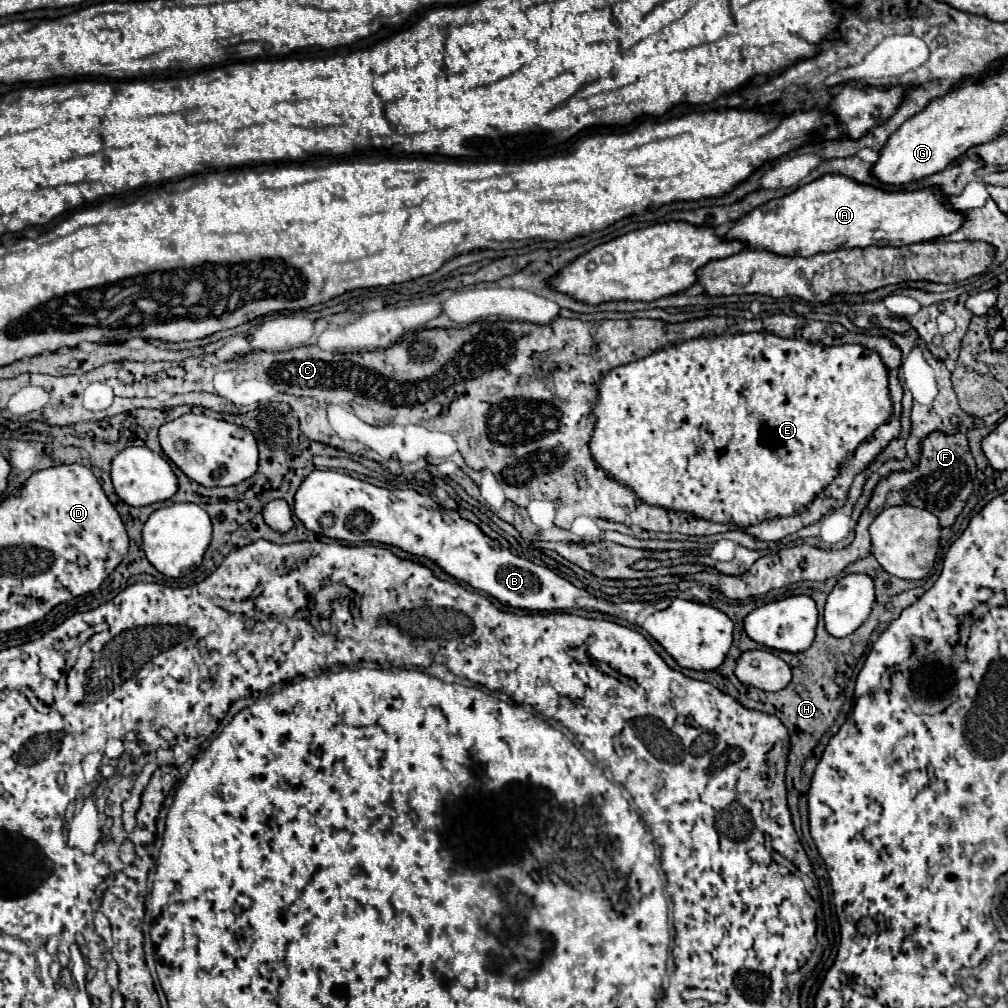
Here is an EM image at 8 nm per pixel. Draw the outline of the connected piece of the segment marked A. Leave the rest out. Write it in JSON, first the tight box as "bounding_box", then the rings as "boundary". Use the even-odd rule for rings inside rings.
{"bounding_box":[723,174,959,256],"boundary":[[[825,174],[805,186],[799,186],[787,196],[769,200],[745,216],[741,216],[723,240],[739,240],[751,250],[769,250],[779,256],[815,256],[819,252],[833,252],[839,248],[867,248],[867,246],[905,246],[947,236],[959,228],[959,212],[943,208],[943,194],[939,188],[925,188],[915,192],[885,192],[881,188],[859,184],[839,174]]]}

